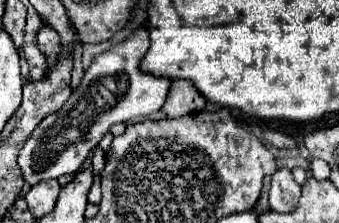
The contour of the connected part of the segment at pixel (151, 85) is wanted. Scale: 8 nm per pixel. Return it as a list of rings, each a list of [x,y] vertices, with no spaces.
[[[138,29],[134,35],[94,59],[90,69],[84,73],[82,83],[72,91],[62,109],[42,119],[42,123],[24,143],[18,155],[18,165],[24,173],[26,183],[34,185],[44,179],[56,179],[60,175],[76,173],[88,153],[100,143],[100,139],[114,123],[126,123],[134,119],[140,121],[156,113],[164,105],[170,81],[164,77],[146,75],[138,69],[138,63],[146,49],[148,33],[146,29]]]

